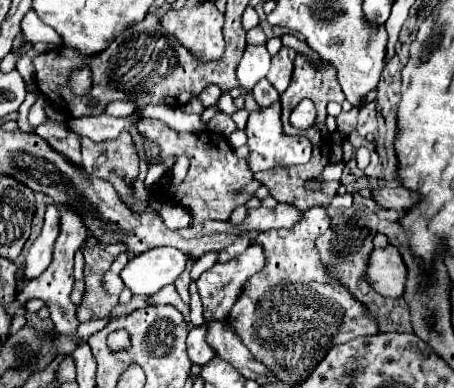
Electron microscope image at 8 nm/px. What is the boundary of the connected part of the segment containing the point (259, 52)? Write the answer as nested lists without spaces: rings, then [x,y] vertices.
[[[248,46],[240,64],[238,64],[238,82],[244,88],[244,108],[248,112],[252,112],[259,108],[254,96],[252,96],[252,88],[254,84],[260,80],[260,76],[266,76],[270,70],[270,54],[266,50],[266,46]]]

